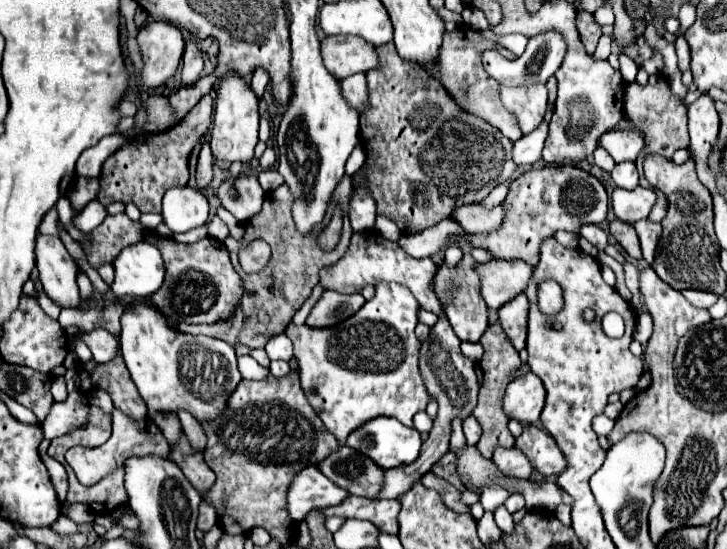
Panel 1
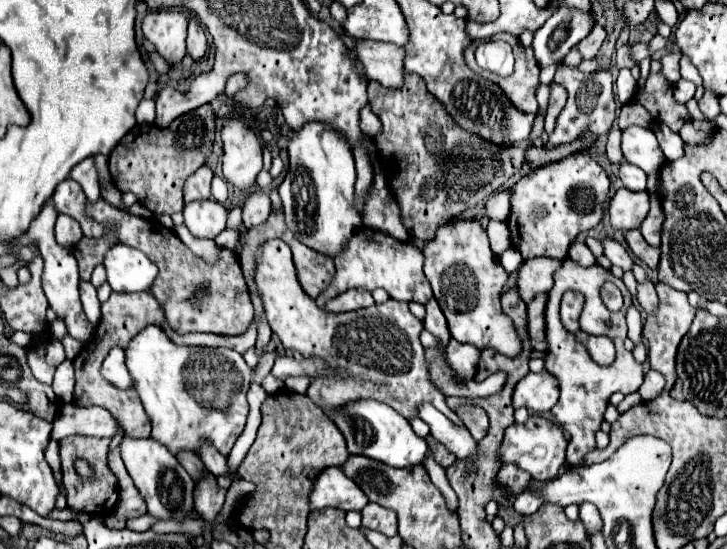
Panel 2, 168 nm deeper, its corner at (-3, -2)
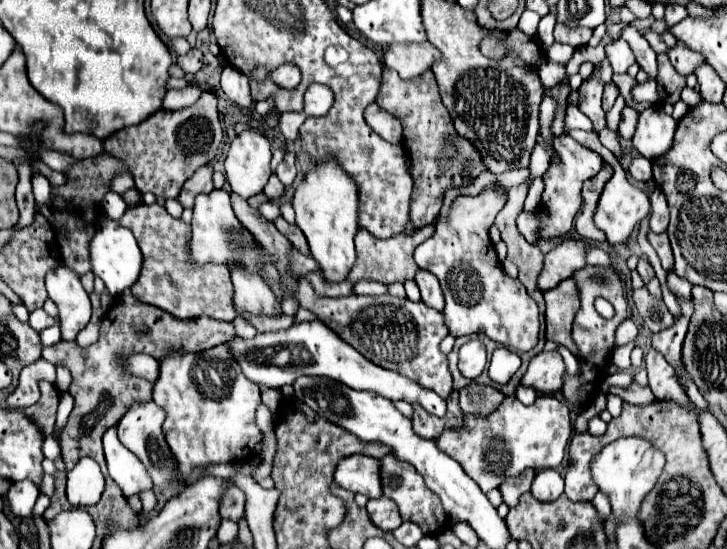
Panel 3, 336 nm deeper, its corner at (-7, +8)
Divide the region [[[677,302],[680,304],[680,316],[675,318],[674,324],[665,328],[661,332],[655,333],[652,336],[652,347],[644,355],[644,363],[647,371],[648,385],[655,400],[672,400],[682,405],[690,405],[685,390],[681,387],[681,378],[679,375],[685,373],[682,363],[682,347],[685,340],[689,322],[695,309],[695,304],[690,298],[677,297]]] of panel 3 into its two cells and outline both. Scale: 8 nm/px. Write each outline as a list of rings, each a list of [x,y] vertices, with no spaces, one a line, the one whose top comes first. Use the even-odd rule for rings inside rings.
[[[677,297],[677,302],[680,304],[682,313],[675,318],[672,326],[653,334],[651,342],[652,347],[664,356],[664,359],[675,368],[678,375],[681,375],[686,372],[681,359],[682,347],[695,304],[690,298]]]
[[[654,347],[649,349],[644,355],[643,365],[647,371],[647,386],[654,394],[655,400],[672,400],[682,405],[690,405],[675,368]]]

